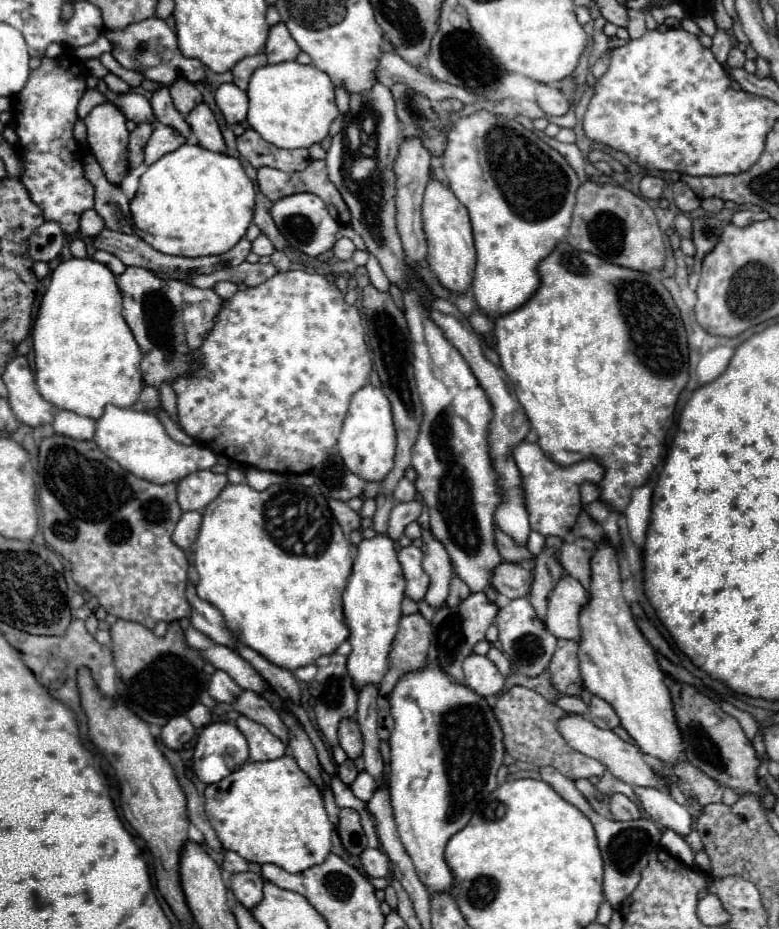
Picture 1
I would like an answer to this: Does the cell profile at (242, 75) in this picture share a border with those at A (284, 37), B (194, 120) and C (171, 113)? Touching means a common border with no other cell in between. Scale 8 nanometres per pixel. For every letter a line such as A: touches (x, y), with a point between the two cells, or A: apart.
A: touches (266, 57)
B: apart
C: apart

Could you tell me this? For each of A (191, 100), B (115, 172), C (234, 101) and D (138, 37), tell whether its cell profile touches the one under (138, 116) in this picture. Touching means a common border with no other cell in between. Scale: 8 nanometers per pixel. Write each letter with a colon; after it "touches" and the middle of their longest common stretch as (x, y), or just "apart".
A: apart
B: touches (118, 108)
C: apart
D: apart

